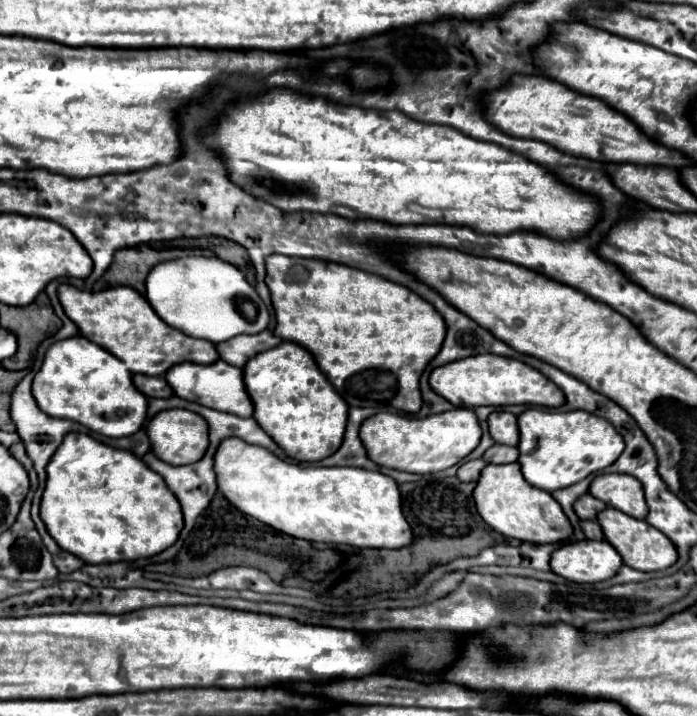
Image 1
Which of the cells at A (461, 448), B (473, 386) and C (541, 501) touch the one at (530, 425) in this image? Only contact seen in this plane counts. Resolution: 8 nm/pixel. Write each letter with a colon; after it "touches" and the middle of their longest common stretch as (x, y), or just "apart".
A: apart
B: touches (542, 407)
C: touches (529, 482)

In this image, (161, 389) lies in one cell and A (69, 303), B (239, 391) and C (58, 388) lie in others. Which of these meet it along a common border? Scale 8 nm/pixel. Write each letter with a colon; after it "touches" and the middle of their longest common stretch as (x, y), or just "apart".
A: touches (148, 375)
B: touches (169, 385)
C: touches (137, 388)

